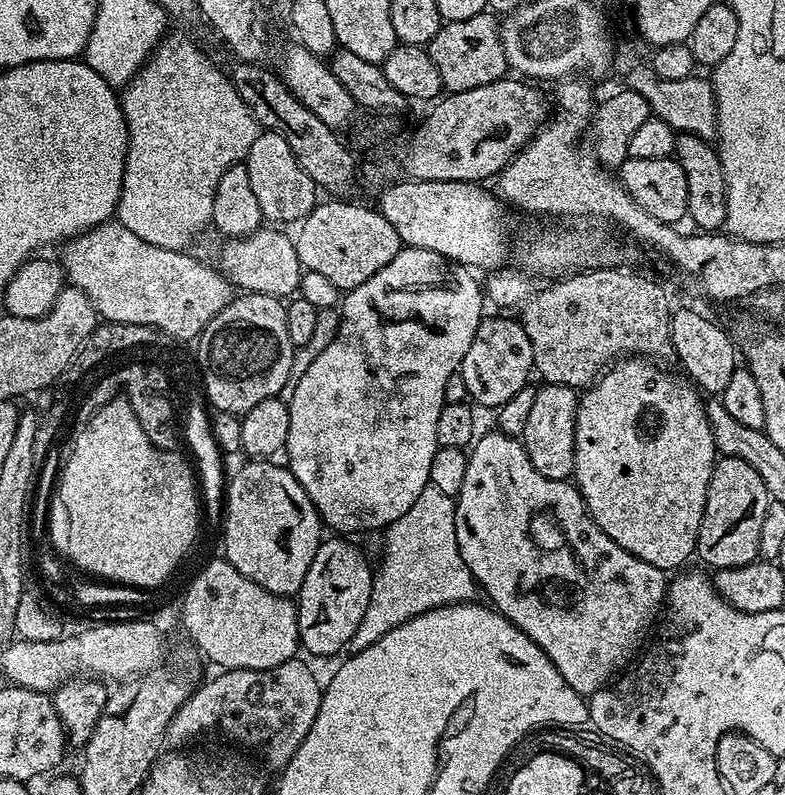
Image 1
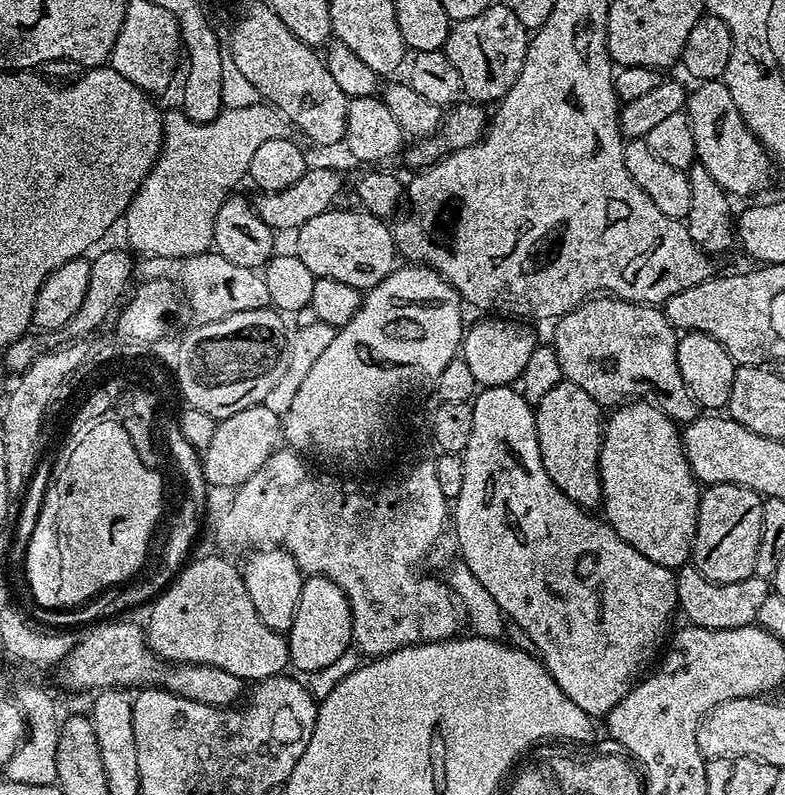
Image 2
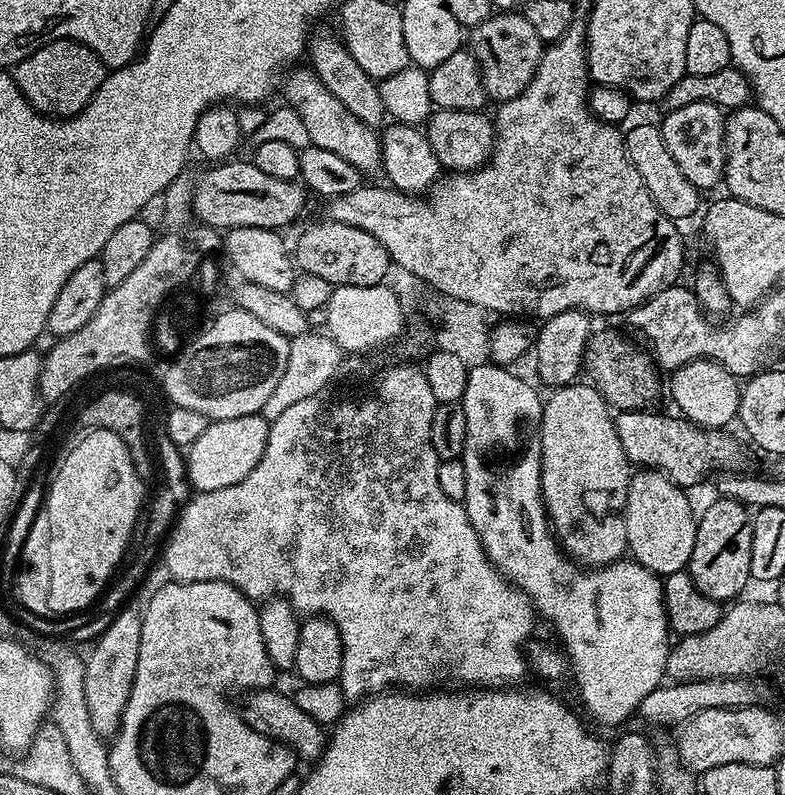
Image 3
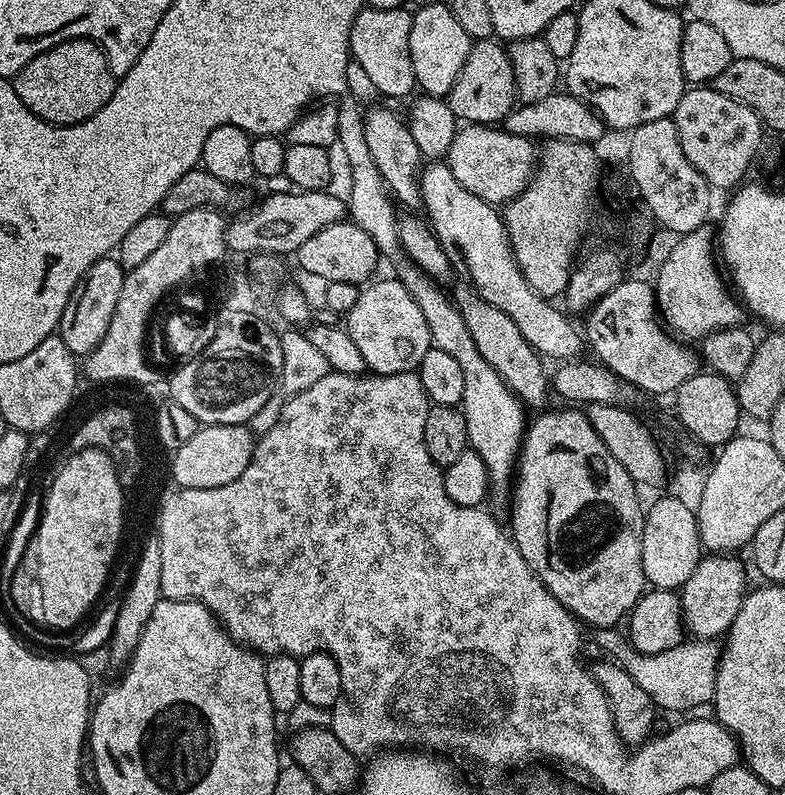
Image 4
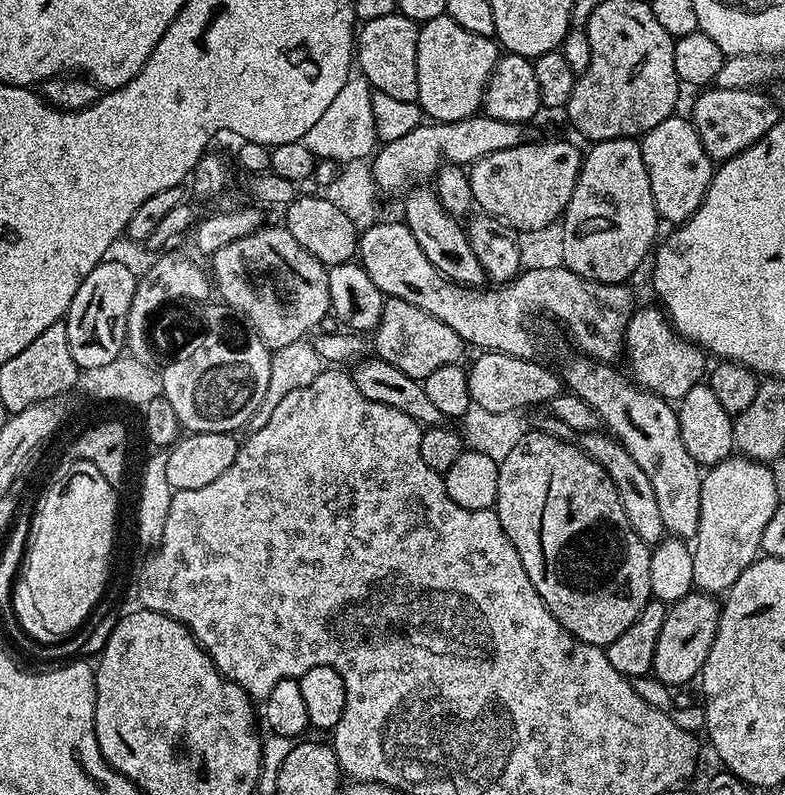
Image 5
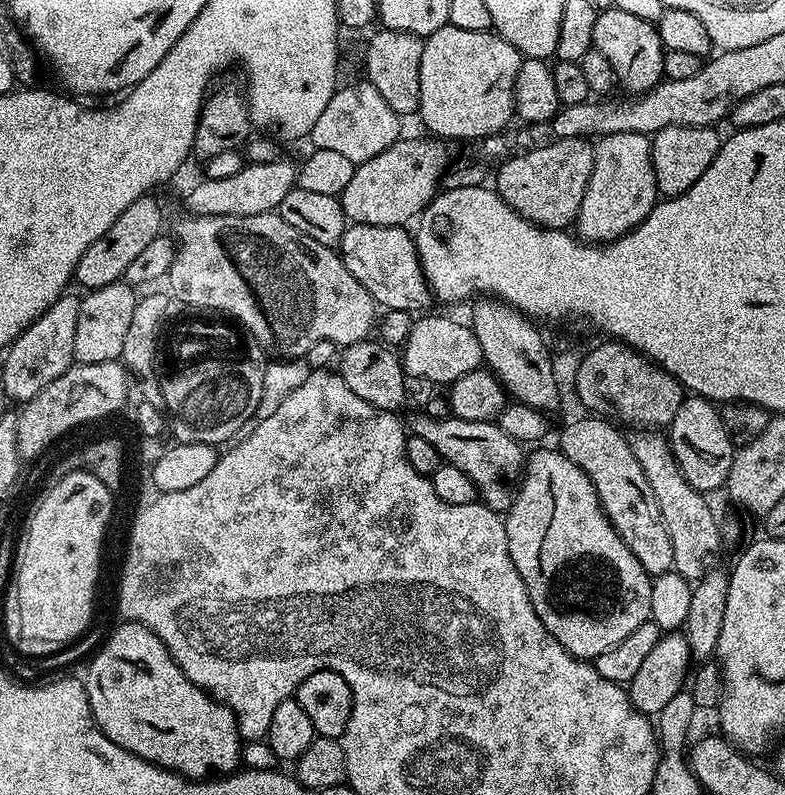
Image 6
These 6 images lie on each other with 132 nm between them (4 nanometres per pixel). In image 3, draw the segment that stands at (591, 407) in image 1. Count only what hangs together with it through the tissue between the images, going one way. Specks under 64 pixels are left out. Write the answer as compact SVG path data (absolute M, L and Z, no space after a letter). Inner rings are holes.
M640 470L628 482L626 518L626 538L631 559L637 560L651 572L663 578L683 572L694 554L697 513L692 513L689 493L679 488L670 477L659 470Z

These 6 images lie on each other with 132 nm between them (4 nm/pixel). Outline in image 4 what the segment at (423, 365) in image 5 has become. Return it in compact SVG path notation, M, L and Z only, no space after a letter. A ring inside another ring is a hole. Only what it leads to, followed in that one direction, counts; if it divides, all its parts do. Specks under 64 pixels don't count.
M376 278L367 286L361 287L358 302L354 302L352 309L346 313L346 327L350 338L354 338L354 343L362 354L365 369L377 376L416 372L426 352L434 347L430 326L426 324L426 317L418 308L418 302L410 298L410 290L406 290L406 286L402 286L402 282L395 278L389 280Z

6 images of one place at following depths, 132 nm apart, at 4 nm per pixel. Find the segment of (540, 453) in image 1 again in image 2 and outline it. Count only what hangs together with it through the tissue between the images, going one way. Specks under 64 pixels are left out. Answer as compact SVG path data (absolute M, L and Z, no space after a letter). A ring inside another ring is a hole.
M561 379L554 390L546 393L546 398L542 398L534 405L536 413L536 433L538 434L538 450L542 454L542 466L546 466L546 474L570 498L574 503L579 504L585 510L596 510L602 504L602 486L600 485L600 447L604 441L605 417L602 409L582 386L574 386L569 380Z

